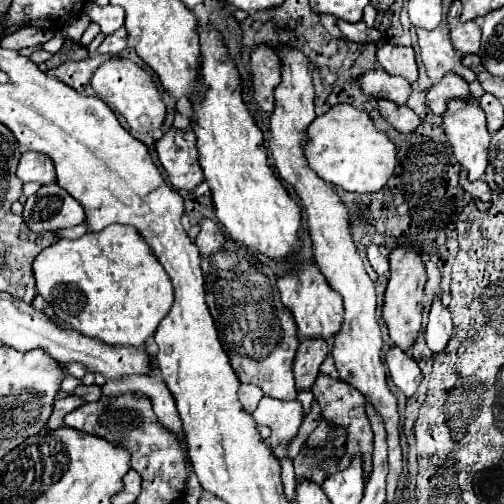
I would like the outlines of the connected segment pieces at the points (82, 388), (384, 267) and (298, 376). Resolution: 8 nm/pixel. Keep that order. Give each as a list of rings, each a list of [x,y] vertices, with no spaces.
[[[79,385],[79,387],[75,387],[73,389],[73,393],[71,395],[77,395],[77,397],[81,397],[85,403],[89,403],[89,401],[95,401],[95,399],[99,399],[99,387],[97,385]]]
[[[369,245],[367,247],[367,259],[377,275],[385,275],[389,271],[387,255],[389,255],[389,249],[383,245]]]
[[[321,337],[315,339],[303,339],[299,349],[297,349],[297,357],[295,357],[295,383],[297,389],[311,389],[313,381],[319,375],[319,367],[327,357],[327,341]]]

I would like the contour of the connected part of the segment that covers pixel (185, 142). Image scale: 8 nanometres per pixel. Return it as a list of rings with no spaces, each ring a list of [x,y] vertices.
[[[169,129],[157,141],[157,153],[175,189],[193,191],[199,183],[203,183],[203,171],[197,163],[197,145],[193,131]]]

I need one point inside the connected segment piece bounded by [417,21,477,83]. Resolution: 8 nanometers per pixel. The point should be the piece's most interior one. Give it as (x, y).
(437, 53)

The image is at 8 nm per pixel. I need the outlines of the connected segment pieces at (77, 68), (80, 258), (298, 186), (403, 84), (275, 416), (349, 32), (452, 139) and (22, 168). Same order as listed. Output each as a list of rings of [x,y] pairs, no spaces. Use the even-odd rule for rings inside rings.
[[[93,55],[93,57],[87,57],[85,61],[67,61],[67,63],[61,63],[59,67],[51,69],[49,73],[53,77],[57,77],[59,81],[67,83],[69,87],[73,87],[75,91],[83,93],[85,85],[89,83],[91,75],[95,73],[95,69],[105,63],[107,59],[121,59],[117,55]]]
[[[109,225],[99,233],[85,233],[81,239],[61,239],[37,255],[33,263],[37,291],[53,307],[55,315],[65,321],[75,331],[101,339],[107,345],[141,347],[149,337],[153,337],[161,319],[169,313],[173,303],[171,281],[155,255],[151,255],[147,243],[133,227]]]
[[[289,47],[279,51],[283,59],[283,81],[275,89],[275,113],[271,115],[271,151],[277,165],[281,179],[285,179],[295,193],[299,195],[305,215],[307,215],[307,229],[313,241],[313,259],[319,269],[327,275],[327,281],[335,291],[343,297],[345,313],[343,313],[343,327],[333,337],[333,351],[337,371],[343,381],[355,385],[381,413],[387,429],[387,445],[389,445],[389,475],[387,475],[387,501],[395,497],[397,479],[401,473],[401,445],[399,445],[399,413],[397,413],[397,399],[387,387],[387,373],[381,363],[381,329],[375,319],[375,285],[365,273],[363,261],[357,253],[357,245],[349,231],[351,225],[351,211],[341,201],[333,185],[325,183],[307,163],[303,145],[307,143],[307,127],[313,123],[315,109],[313,109],[313,81],[311,69],[307,67],[307,59],[303,55],[291,53]]]
[[[373,69],[365,75],[359,77],[359,83],[363,87],[365,95],[373,95],[373,97],[383,97],[389,99],[397,105],[405,105],[405,101],[411,95],[411,83],[403,77],[393,77],[387,71],[379,71]]]
[[[263,397],[253,411],[253,419],[259,425],[271,427],[271,449],[277,455],[281,463],[281,479],[285,487],[287,499],[295,501],[295,473],[293,473],[293,461],[289,457],[287,445],[295,439],[301,423],[303,423],[303,409],[299,401],[277,401],[271,397]]]
[[[337,21],[343,37],[359,43],[359,41],[373,41],[377,43],[381,39],[381,33],[377,29],[369,29],[363,21],[359,23],[347,23],[347,21]]]
[[[451,99],[451,103],[447,103],[447,113],[443,115],[443,129],[447,133],[447,139],[453,147],[453,153],[455,153],[455,159],[463,165],[463,171],[461,171],[461,177],[459,177],[459,183],[461,187],[471,195],[473,199],[473,193],[489,193],[489,207],[491,207],[491,189],[489,185],[479,179],[485,169],[487,169],[487,157],[489,157],[489,143],[491,143],[491,135],[487,131],[487,121],[485,121],[485,113],[483,109],[479,107],[477,99],[471,99],[471,101],[457,101],[457,99]],[[467,171],[469,171],[469,179],[467,179]]]
[[[27,151],[23,153],[19,167],[17,167],[17,177],[21,181],[39,181],[43,185],[55,181],[55,167],[53,161],[45,153],[37,151]]]

